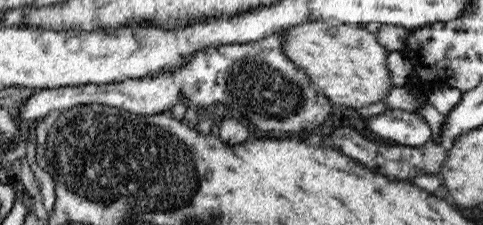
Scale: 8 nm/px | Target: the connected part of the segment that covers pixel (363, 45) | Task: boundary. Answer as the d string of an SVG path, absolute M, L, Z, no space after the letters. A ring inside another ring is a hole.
M311 21L289 27L282 40L284 55L310 78L313 86L336 105L352 106L357 109L365 104L380 101L392 87L387 71L387 57L390 52L377 40L377 35L361 26L332 21Z

